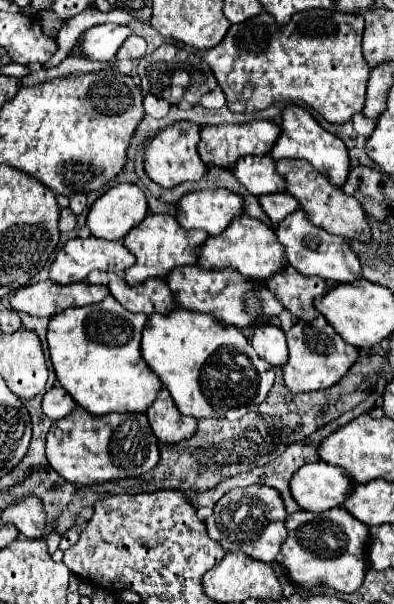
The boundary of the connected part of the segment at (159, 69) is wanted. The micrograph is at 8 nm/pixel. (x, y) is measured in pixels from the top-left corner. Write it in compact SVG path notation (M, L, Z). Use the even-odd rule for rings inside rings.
M162 44L158 50L144 56L138 62L136 72L142 78L142 94L160 96L160 98L168 100L170 104L180 104L180 102L198 104L206 92L210 92L218 86L210 66L196 52L176 48L172 44Z

